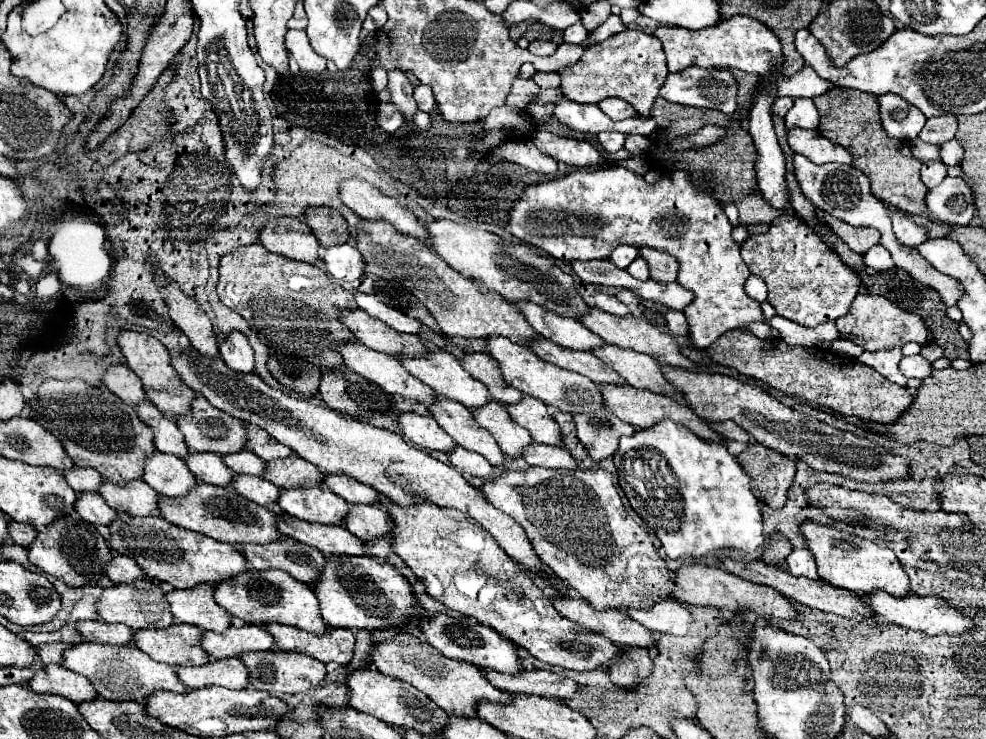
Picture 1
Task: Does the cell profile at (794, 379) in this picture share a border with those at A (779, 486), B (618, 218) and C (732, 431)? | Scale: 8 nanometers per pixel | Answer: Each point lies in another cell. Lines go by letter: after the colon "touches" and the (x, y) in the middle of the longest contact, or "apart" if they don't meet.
A: apart
B: touches (798, 345)
C: apart

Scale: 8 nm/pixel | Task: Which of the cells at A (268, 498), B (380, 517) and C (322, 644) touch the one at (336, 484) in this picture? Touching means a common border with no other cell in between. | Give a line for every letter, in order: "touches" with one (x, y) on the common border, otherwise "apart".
A: apart
B: touches (364, 504)
C: apart

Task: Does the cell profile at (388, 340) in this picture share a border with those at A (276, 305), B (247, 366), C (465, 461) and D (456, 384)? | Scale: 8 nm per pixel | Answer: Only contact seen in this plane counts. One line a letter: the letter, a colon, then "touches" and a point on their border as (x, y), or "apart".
A: touches (346, 325)
B: apart
C: apart
D: touches (416, 357)

